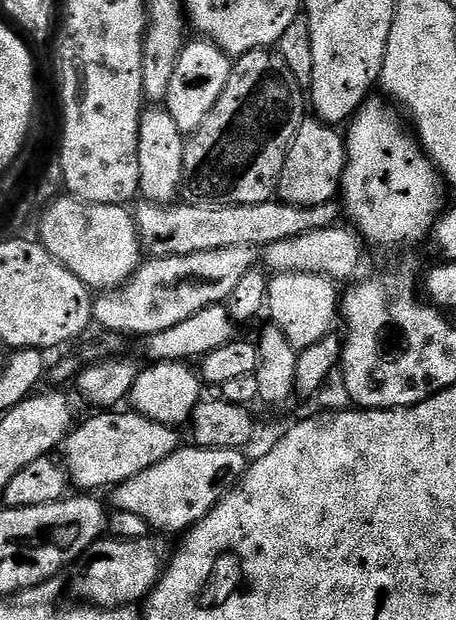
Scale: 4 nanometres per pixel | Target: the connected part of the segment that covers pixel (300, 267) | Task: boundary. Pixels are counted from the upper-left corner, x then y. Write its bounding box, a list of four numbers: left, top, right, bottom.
[264,225,371,283]

